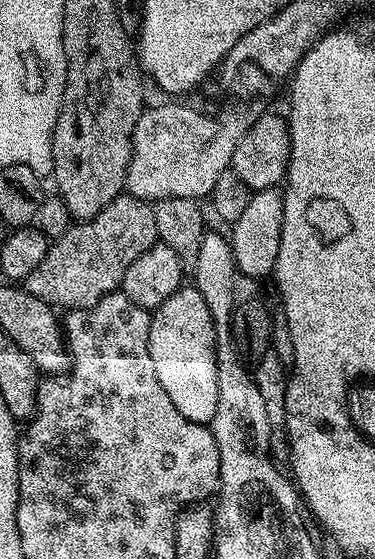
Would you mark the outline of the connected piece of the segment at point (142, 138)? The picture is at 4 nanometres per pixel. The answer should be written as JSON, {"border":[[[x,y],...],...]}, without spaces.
{"border":[[[165,102],[169,104],[157,104],[146,107],[141,113],[139,122],[133,131],[133,149],[131,150],[131,162],[127,166],[125,175],[125,187],[128,195],[146,202],[156,202],[167,198],[187,198],[200,201],[201,196],[208,197],[213,191],[215,181],[219,174],[230,171],[235,146],[239,146],[239,138],[250,126],[257,121],[259,109],[253,102],[239,102],[230,112],[222,114],[218,120],[212,120],[200,108],[191,108],[185,102]]]}

